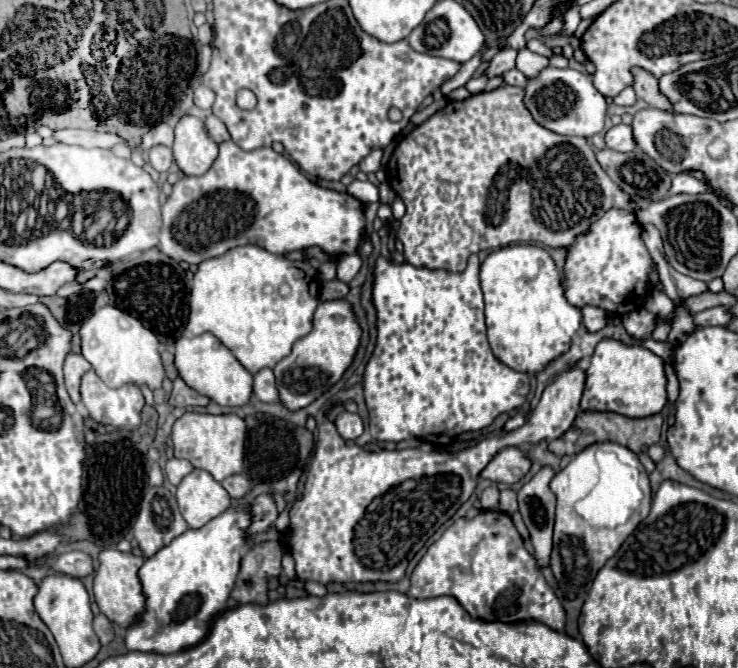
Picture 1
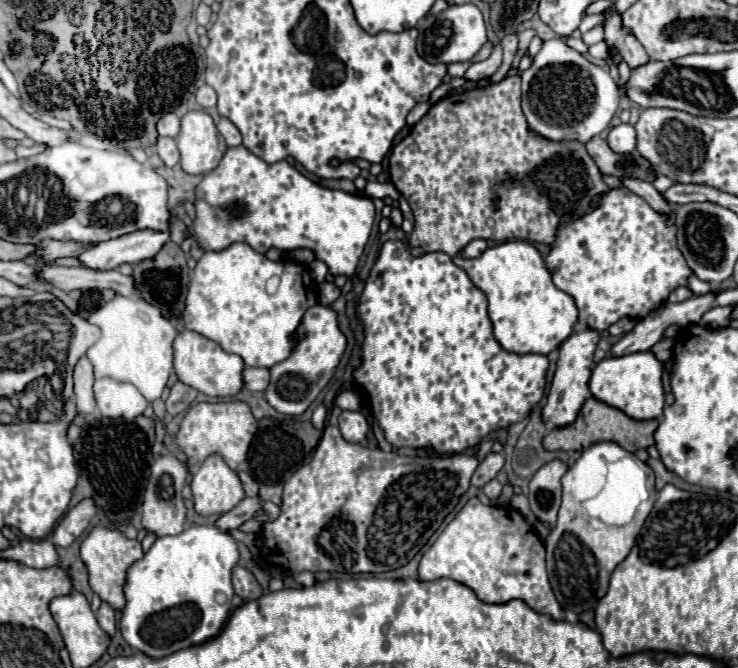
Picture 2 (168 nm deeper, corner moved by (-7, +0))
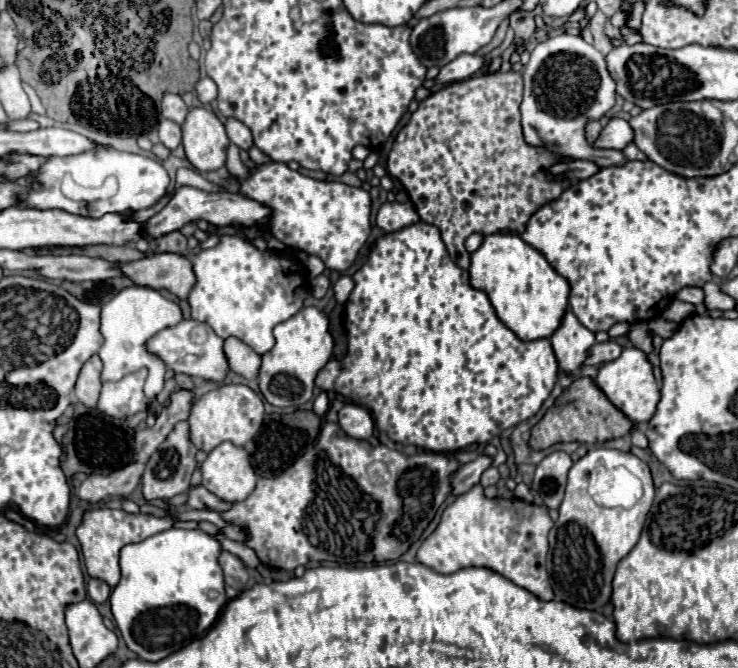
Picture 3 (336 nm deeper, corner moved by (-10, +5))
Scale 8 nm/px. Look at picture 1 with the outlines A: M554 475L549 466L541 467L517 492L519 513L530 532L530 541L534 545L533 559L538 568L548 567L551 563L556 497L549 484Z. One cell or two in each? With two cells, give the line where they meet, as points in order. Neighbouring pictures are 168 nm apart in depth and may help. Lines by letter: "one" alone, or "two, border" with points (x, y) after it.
A: one

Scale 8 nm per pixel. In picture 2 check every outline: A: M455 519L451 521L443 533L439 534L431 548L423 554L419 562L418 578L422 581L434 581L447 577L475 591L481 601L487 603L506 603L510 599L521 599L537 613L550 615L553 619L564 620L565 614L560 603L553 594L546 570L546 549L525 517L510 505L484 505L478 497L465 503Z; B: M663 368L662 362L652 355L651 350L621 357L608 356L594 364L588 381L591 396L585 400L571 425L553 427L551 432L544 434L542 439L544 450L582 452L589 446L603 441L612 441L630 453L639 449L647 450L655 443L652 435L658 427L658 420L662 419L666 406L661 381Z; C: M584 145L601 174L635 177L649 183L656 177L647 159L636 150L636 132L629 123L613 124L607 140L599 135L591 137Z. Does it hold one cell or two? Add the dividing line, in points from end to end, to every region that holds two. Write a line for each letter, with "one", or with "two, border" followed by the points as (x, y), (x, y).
A: one
B: two, border (591, 396), (622, 410), (632, 418), (639, 420), (655, 418), (657, 420)
C: two, border (606, 140), (608, 146), (620, 154), (635, 150)

